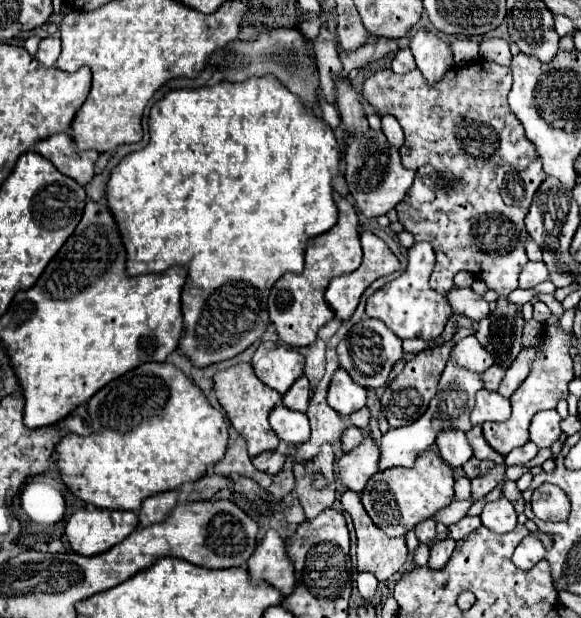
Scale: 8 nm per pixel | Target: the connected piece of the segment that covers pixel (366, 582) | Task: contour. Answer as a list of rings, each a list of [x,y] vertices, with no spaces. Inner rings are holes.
[[[359,574],[359,576],[357,576],[359,592],[361,592],[361,596],[363,596],[367,602],[371,602],[371,600],[373,600],[375,590],[377,590],[377,584],[379,584],[379,582],[377,582],[371,574]]]

